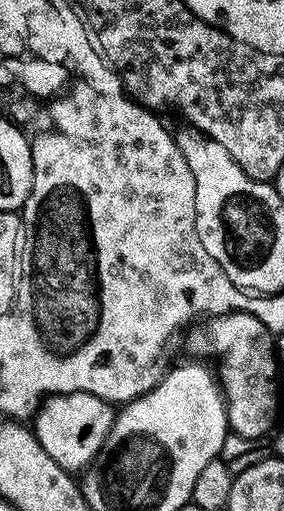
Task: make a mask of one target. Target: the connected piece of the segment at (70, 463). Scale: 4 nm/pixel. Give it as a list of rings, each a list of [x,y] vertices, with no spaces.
[[[85,392],[49,396],[36,410],[34,431],[36,441],[68,472],[73,474],[87,469],[88,465],[100,453],[100,447],[108,437],[114,419],[113,405],[107,404],[102,398]]]

